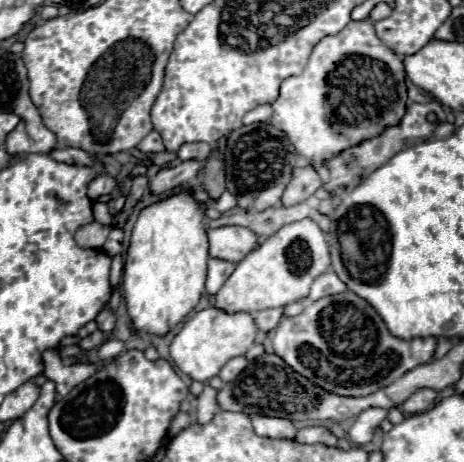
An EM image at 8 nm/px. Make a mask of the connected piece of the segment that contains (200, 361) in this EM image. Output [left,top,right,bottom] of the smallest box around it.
[170,306,256,382]

